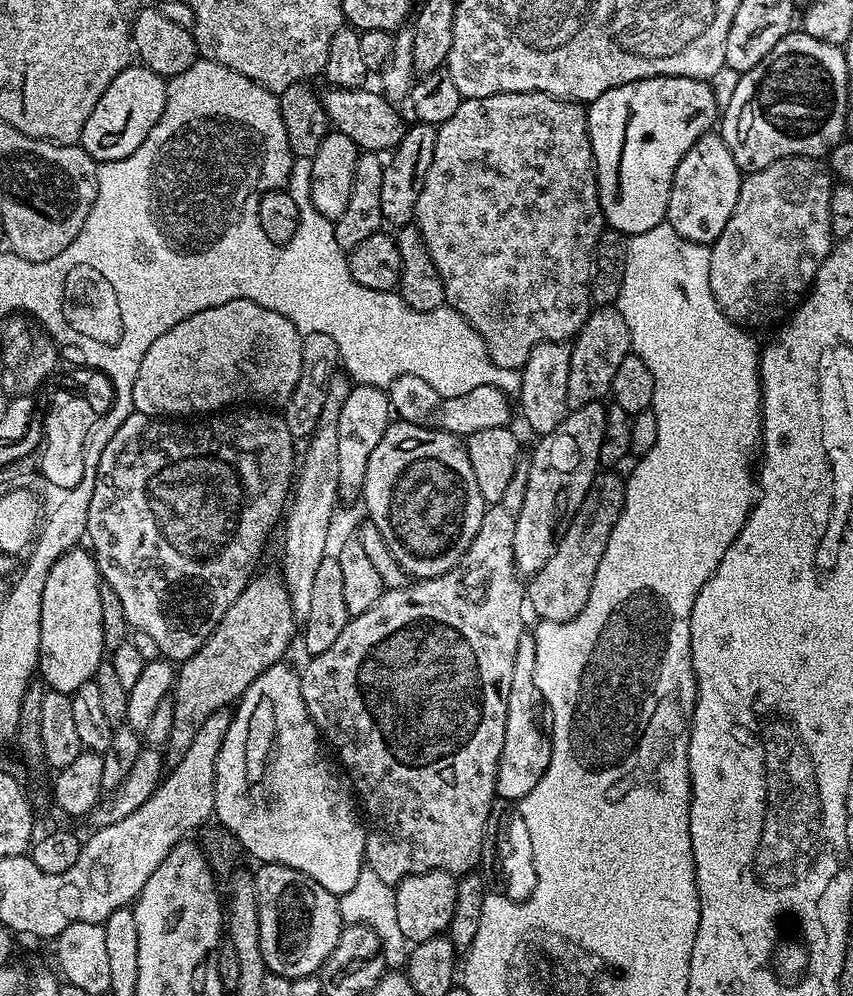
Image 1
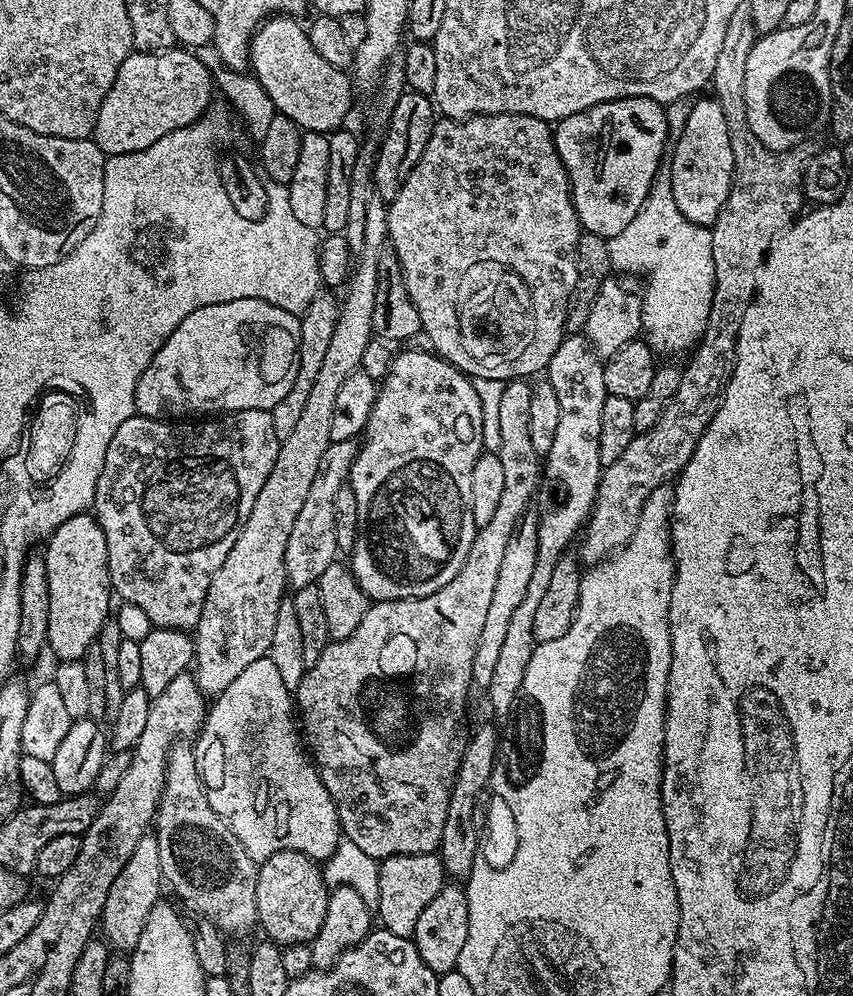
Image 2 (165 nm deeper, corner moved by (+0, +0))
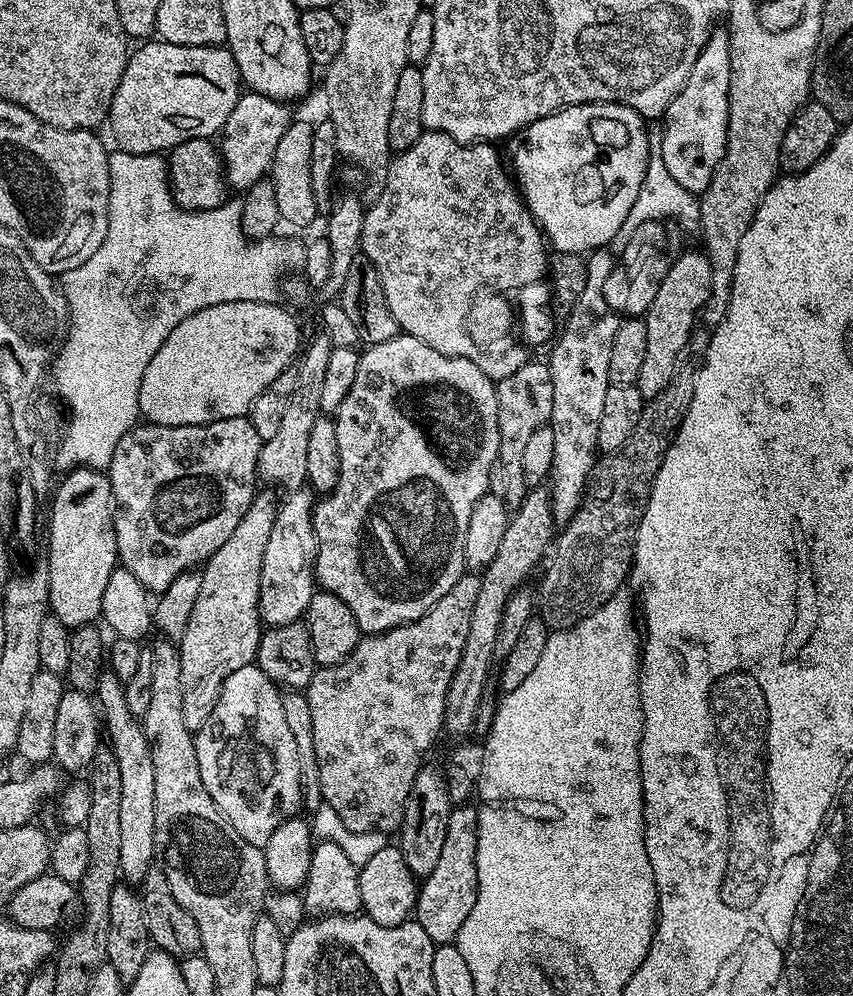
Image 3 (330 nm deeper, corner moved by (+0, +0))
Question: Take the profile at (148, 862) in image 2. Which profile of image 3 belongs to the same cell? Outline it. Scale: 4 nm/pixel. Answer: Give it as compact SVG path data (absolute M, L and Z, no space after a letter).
M110 670L101 672L94 699L98 705L103 735L112 747L114 756L118 760L119 773L122 774L122 803L120 803L119 811L119 826L122 834L120 870L123 879L129 885L136 886L146 874L146 870L153 867L154 857L158 852L154 838L154 758L150 754L150 746L144 733L143 723L134 714L130 714L130 710L126 706L124 681L119 680Z

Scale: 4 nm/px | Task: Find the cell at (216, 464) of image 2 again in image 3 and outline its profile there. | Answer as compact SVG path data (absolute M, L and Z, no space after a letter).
M235 416L194 426L140 422L114 446L114 458L110 458L106 475L112 491L116 555L122 567L130 570L149 592L164 592L174 578L203 565L234 534L242 514L258 494L256 467L261 443L251 419Z

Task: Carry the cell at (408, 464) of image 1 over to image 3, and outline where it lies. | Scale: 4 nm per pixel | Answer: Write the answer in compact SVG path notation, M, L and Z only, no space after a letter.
M399 335L390 338L390 342L378 342L367 345L360 352L358 374L354 374L354 383L350 386L350 394L342 398L342 406L334 414L336 433L338 434L338 462L340 473L334 490L315 501L312 509L314 534L316 535L316 584L321 589L346 602L350 606L350 614L354 614L354 622L358 622L361 633L375 634L388 632L411 620L422 618L465 575L464 543L466 542L466 525L470 523L470 510L474 510L474 502L489 491L492 480L492 467L497 467L498 454L498 398L495 383L474 362L466 358L454 358L446 354L438 354L434 346L426 346L426 342L418 342L413 336Z

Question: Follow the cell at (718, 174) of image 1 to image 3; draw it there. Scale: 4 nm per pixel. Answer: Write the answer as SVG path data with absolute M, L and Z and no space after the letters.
M714 30L698 54L682 90L668 104L662 117L662 162L686 190L697 194L710 186L718 162L722 162L728 133L728 95L730 94L730 42L727 31Z

